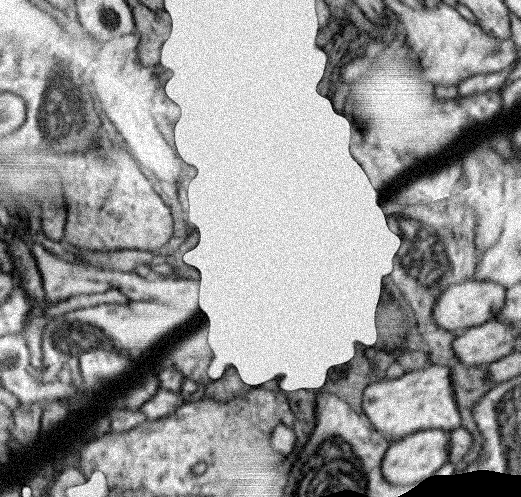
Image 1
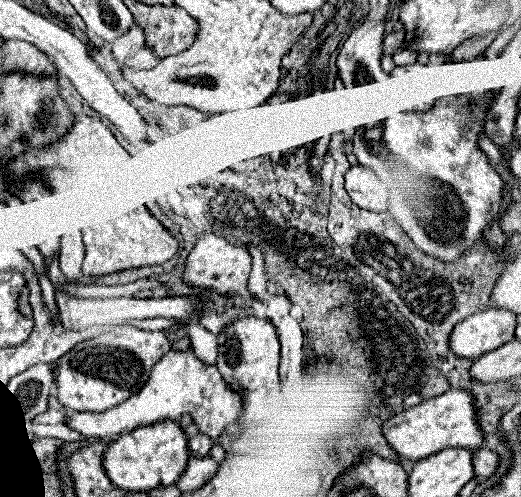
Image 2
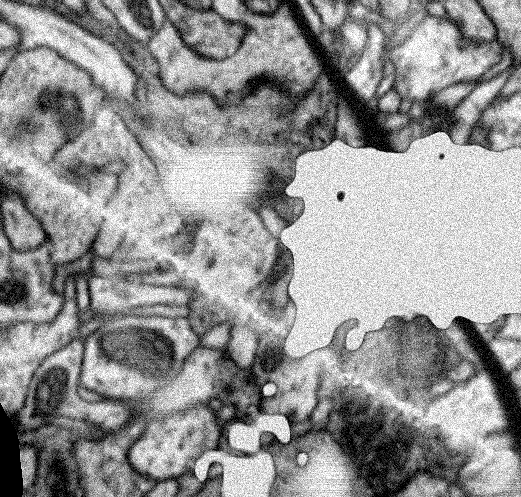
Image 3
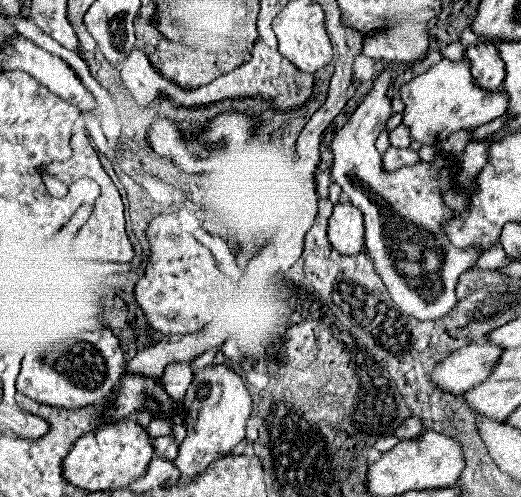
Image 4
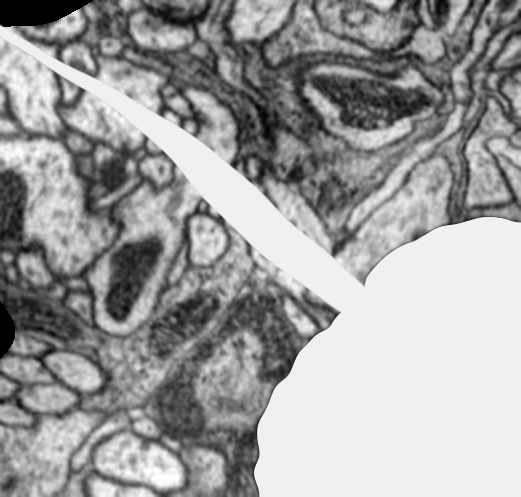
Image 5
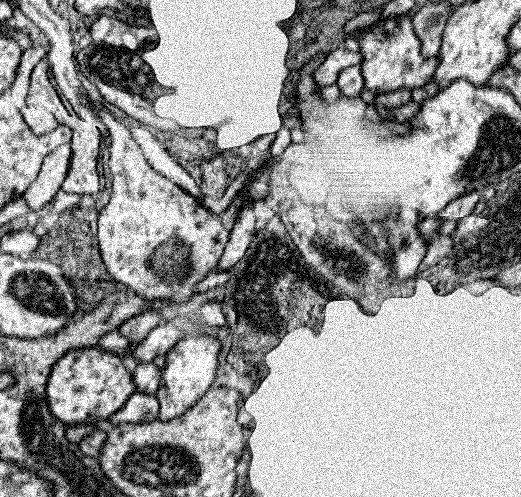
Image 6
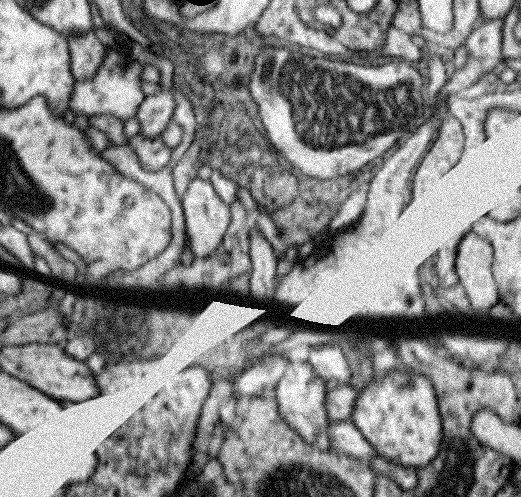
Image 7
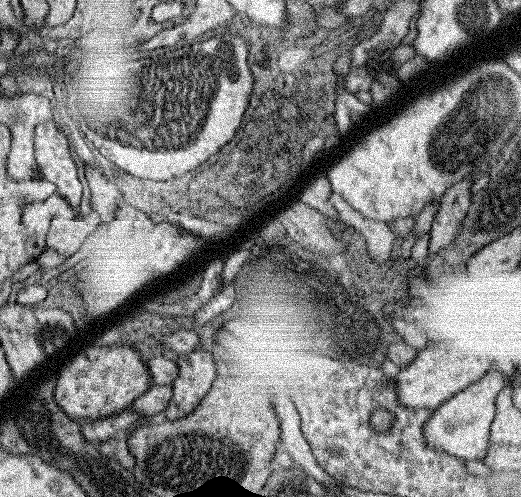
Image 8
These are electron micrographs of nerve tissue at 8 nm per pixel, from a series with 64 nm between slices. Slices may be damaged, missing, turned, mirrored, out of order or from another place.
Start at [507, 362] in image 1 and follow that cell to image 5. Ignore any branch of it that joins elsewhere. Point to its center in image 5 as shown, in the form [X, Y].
[10, 413]

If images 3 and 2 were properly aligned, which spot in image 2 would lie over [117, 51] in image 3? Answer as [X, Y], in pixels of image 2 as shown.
[84, 47]

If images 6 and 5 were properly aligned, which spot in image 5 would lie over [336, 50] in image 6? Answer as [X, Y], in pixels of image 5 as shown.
[184, 94]

